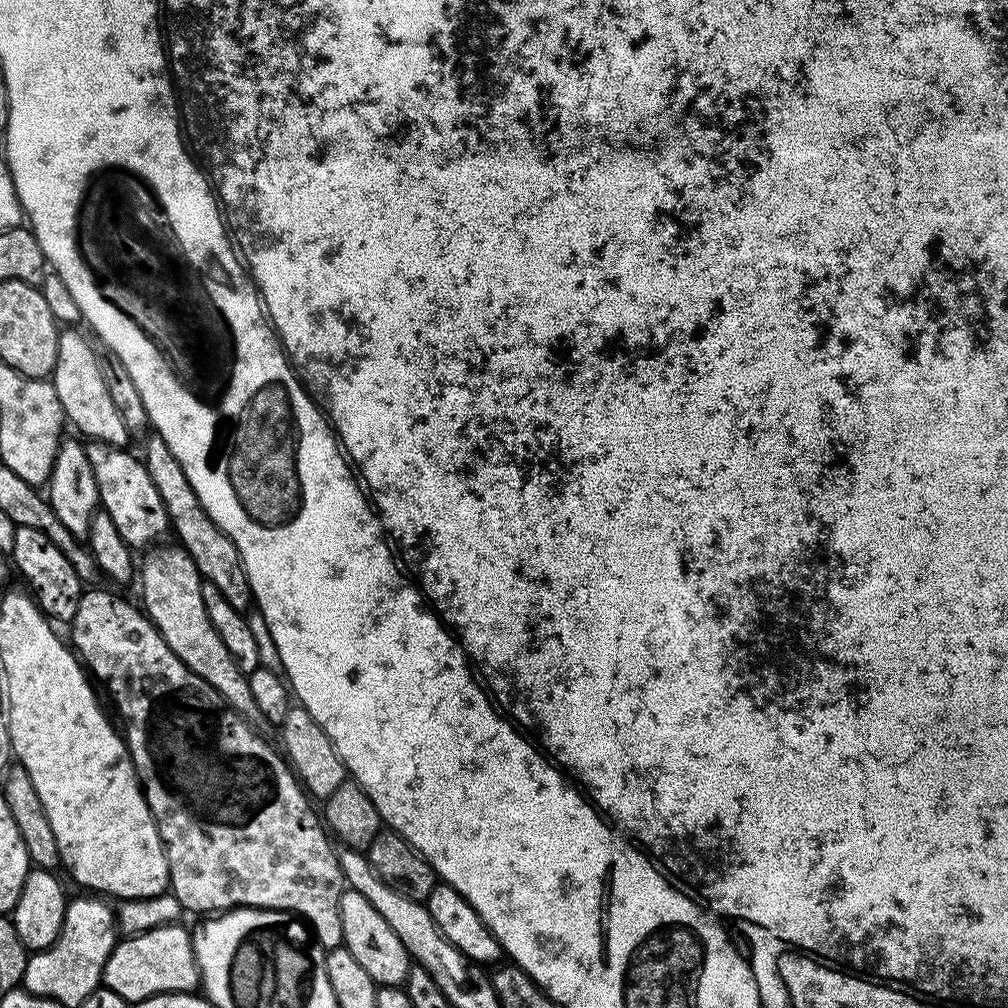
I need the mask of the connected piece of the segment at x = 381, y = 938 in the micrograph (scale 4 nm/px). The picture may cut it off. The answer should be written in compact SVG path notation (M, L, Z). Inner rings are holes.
M345 890L340 896L340 913L344 935L343 947L348 948L350 954L354 954L355 960L370 973L370 978L374 978L378 986L403 985L408 979L410 957L406 946L398 942L398 934L394 934L394 930L386 926L382 914L378 914L378 910L374 910L374 906L370 906L370 902L362 898L362 894L351 890Z

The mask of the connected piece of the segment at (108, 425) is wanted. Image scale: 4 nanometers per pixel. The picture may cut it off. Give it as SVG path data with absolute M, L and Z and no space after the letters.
M60 332L56 365L51 374L54 390L58 390L58 402L62 402L62 410L67 423L81 432L81 437L89 436L92 442L99 442L109 447L127 447L130 433L114 402L110 398L108 381L102 371L102 364L96 361L96 352L92 344L80 332Z

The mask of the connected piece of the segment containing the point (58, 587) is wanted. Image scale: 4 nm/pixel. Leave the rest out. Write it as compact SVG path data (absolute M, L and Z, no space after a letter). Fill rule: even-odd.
M17 527L10 560L15 571L17 568L24 575L25 582L29 584L27 587L30 589L31 595L40 605L40 610L45 616L53 621L72 621L74 614L78 614L78 602L86 588L75 572L70 558L46 534L42 534L42 530Z

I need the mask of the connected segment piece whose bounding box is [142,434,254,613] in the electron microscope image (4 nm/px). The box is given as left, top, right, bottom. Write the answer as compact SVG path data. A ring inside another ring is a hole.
M152 434L146 444L146 450L142 453L142 461L150 478L154 481L154 487L162 498L162 506L166 506L168 523L171 531L176 532L179 547L184 548L190 554L196 569L207 583L218 586L222 598L234 606L234 610L247 613L248 607L253 607L252 587L248 581L248 575L244 569L242 558L234 546L234 542L220 527L206 514L202 502L198 502L198 494L194 494L194 488L186 478L183 463L176 454L166 446L164 439L159 434Z

